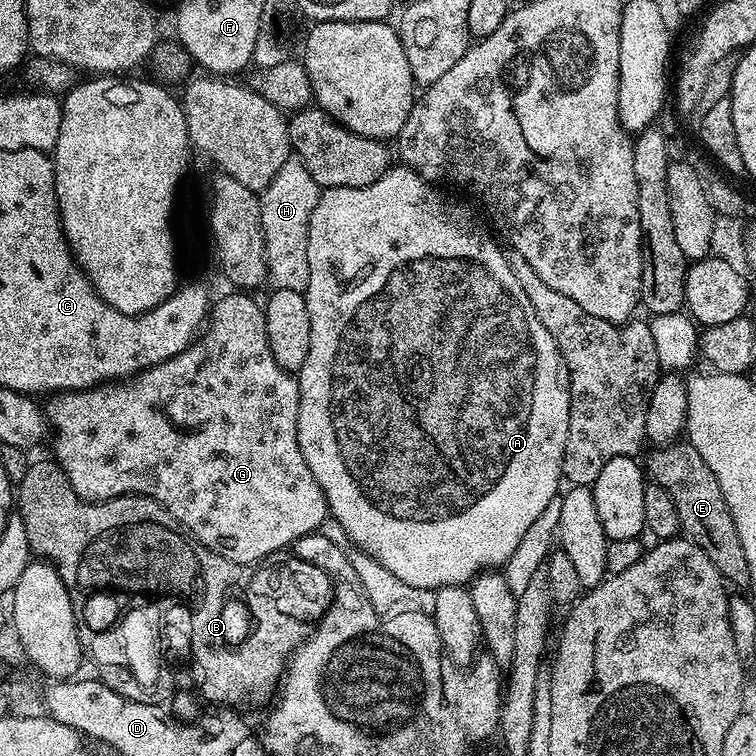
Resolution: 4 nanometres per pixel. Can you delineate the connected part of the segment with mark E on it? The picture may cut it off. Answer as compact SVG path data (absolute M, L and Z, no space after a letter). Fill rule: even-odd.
M673 442L651 450L653 452L646 463L647 475L651 483L662 486L666 494L670 494L678 510L681 533L705 550L727 583L747 587L749 566L742 551L742 541L738 539L734 518L730 518L730 506L726 506L726 494L722 494L722 486L718 486L714 470L706 466L702 454L698 454L698 450L694 450L694 446L687 442Z

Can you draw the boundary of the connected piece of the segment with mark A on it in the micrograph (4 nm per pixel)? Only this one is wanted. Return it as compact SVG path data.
M392 166L382 178L378 178L378 182L370 182L370 186L325 188L321 191L318 206L314 206L314 214L310 214L310 230L306 242L306 258L310 262L310 282L304 297L310 310L310 350L306 350L306 362L302 362L298 373L300 382L298 446L302 450L302 458L306 458L306 466L310 466L310 474L314 474L314 482L318 482L326 498L331 519L340 523L342 530L355 547L370 554L382 566L386 566L386 570L390 570L394 578L402 578L402 582L410 586L433 590L455 584L467 585L480 575L482 569L499 569L510 558L510 554L514 554L514 550L518 548L518 542L522 540L522 534L526 534L526 530L530 530L532 523L537 520L538 514L546 510L550 498L554 498L561 491L562 458L566 450L566 430L570 426L568 371L554 338L550 338L550 330L546 330L546 326L538 322L538 314L534 314L534 306L530 306L530 298L526 298L522 286L518 286L518 278L512 267L508 265L507 255L503 251L500 253L499 246L492 241L491 234L493 233L487 227L484 229L472 217L472 212L466 205L459 204L458 201L451 200L448 196L443 196L436 188L439 187L417 176L413 168Z

